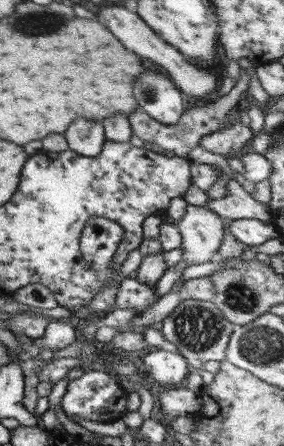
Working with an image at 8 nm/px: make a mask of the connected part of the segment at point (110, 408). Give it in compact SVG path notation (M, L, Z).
M89 369L81 377L69 382L67 392L60 403L67 417L74 422L76 422L76 417L96 422L112 422L125 416L127 397L128 393L121 387L120 378L116 374Z

